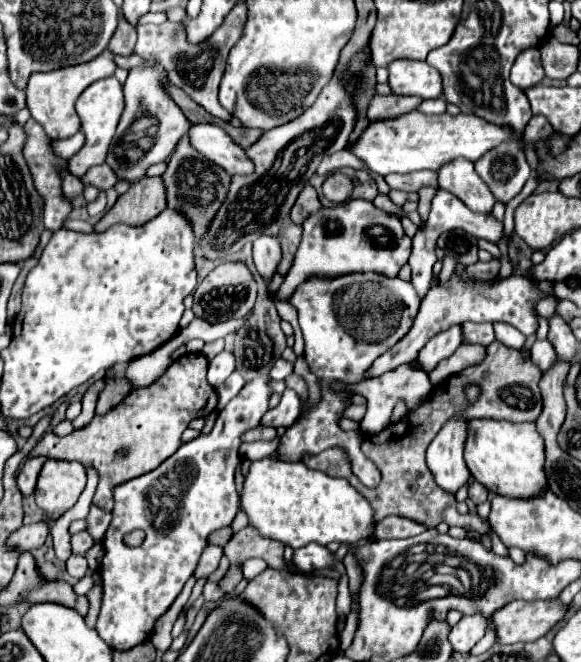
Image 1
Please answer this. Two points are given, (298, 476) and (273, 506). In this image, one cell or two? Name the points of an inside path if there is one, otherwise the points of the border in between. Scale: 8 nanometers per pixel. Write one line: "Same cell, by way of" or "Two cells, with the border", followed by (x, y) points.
Same cell, by way of (292, 495)

